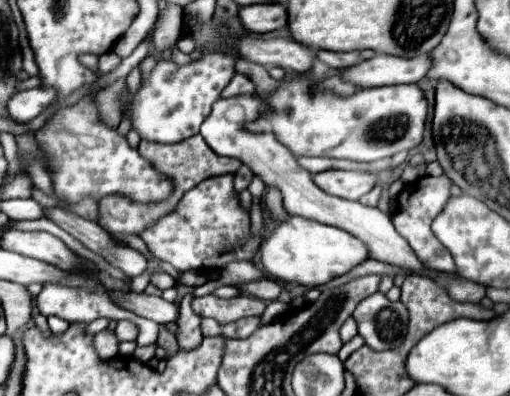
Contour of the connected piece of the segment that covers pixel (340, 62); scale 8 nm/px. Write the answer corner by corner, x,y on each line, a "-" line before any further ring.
318,49
316,51
316,57
326,63
328,67
332,69
346,69
346,67
352,67
358,63
358,51
350,51
350,53
334,53
334,51
324,51
324,49

